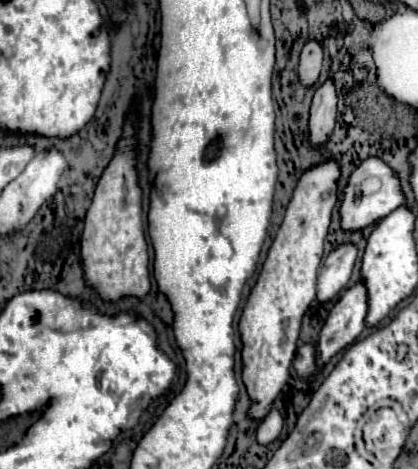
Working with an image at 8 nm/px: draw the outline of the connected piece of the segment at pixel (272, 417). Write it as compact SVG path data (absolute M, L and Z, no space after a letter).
M270 411L268 417L262 421L262 425L258 425L258 443L266 445L266 443L274 441L280 435L283 424L283 416L278 411Z

